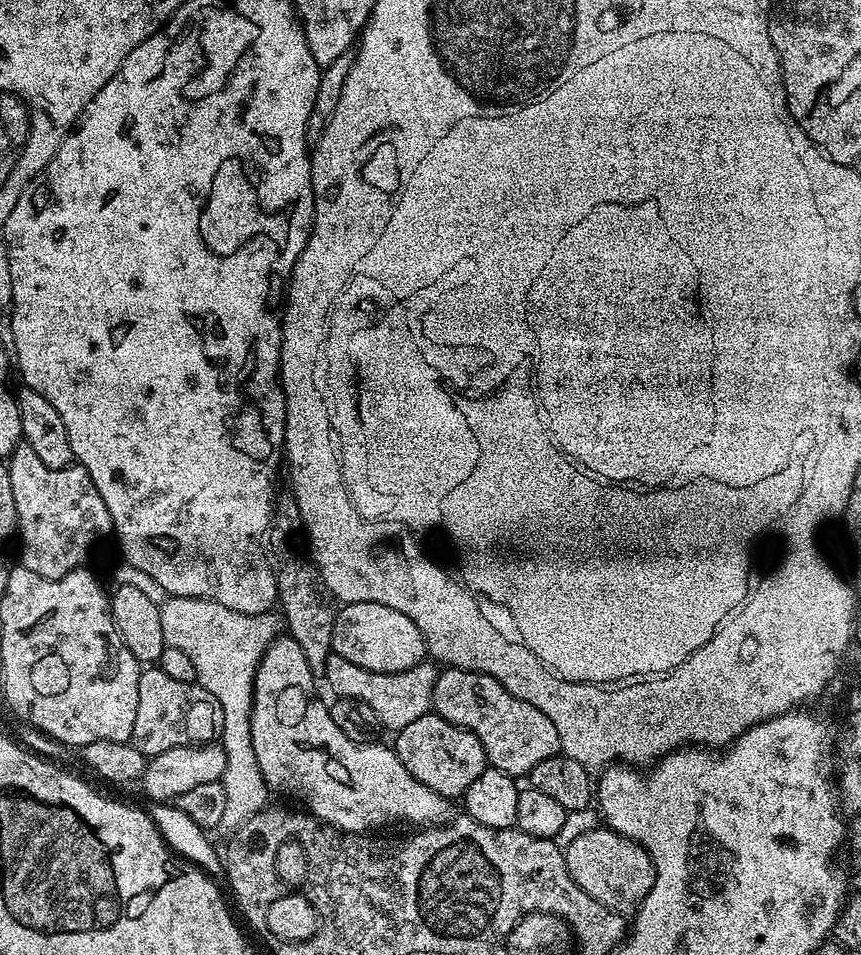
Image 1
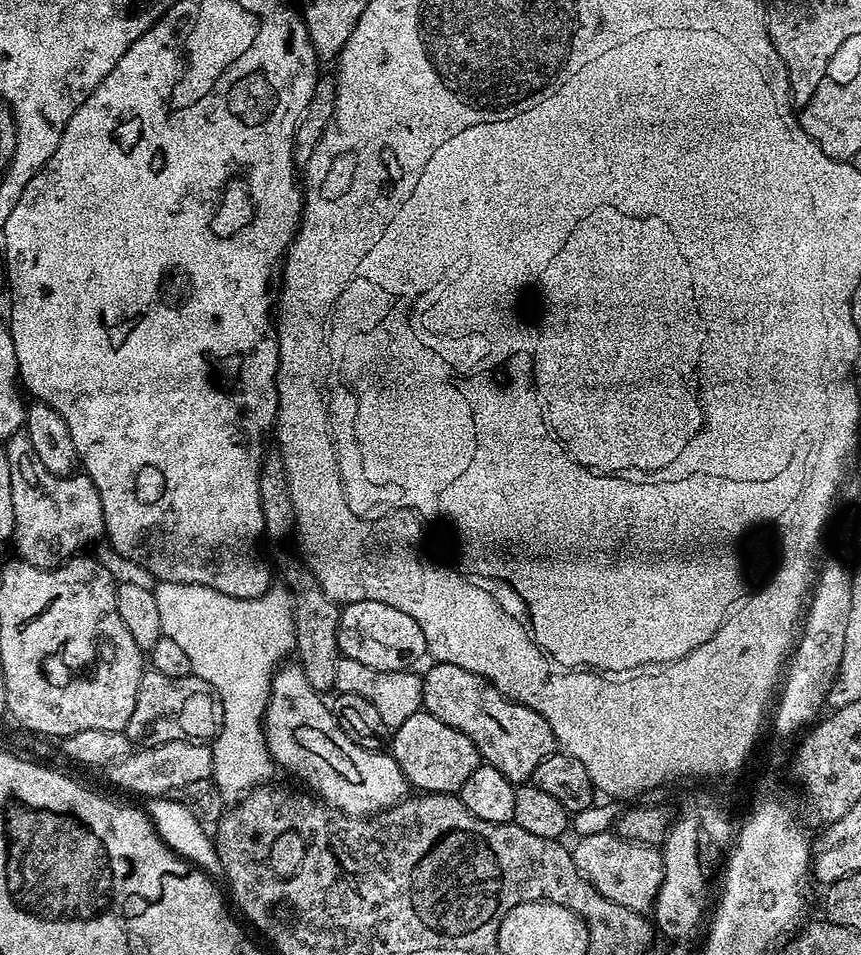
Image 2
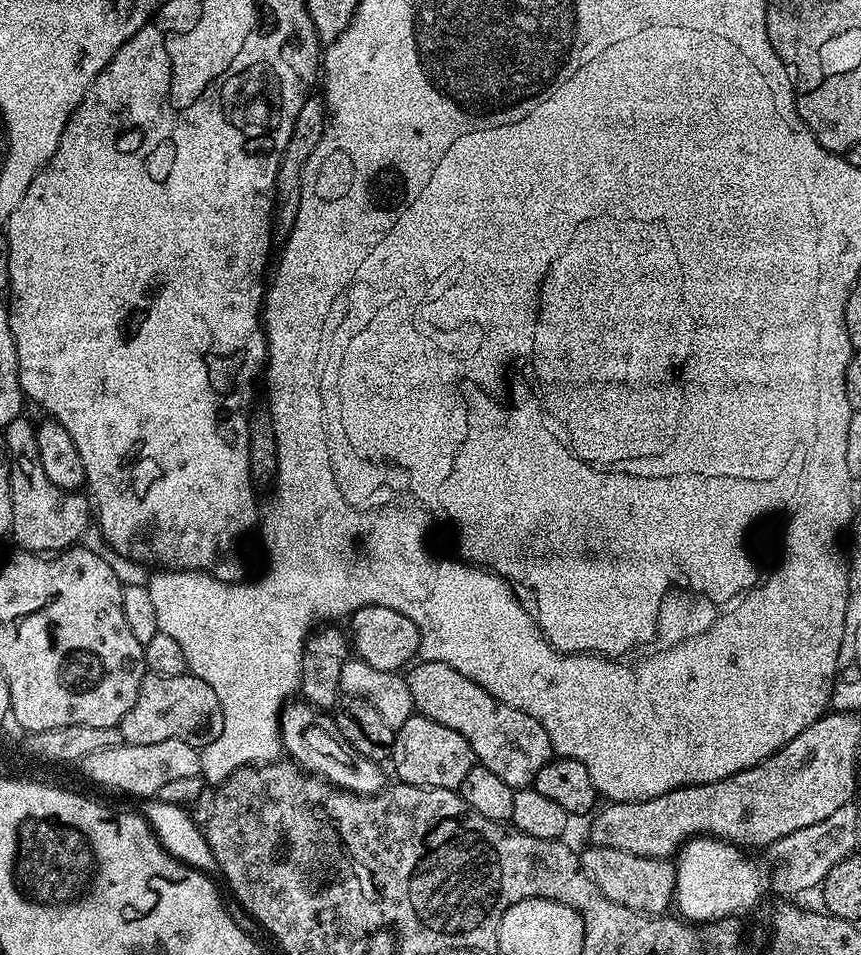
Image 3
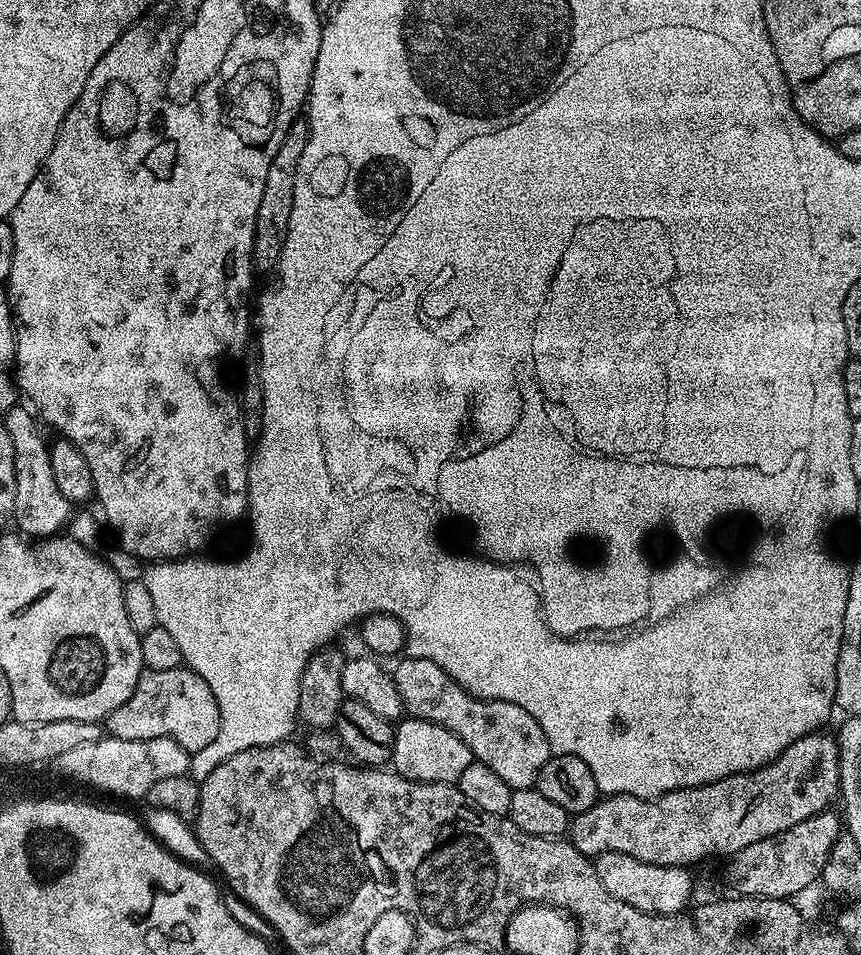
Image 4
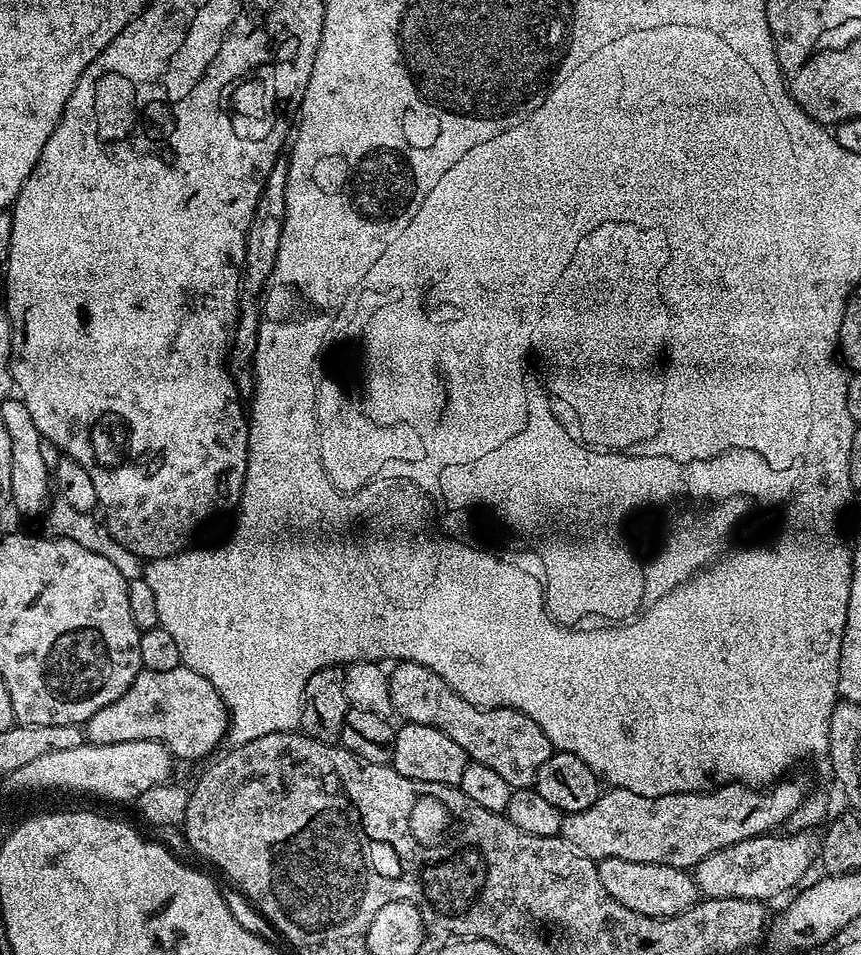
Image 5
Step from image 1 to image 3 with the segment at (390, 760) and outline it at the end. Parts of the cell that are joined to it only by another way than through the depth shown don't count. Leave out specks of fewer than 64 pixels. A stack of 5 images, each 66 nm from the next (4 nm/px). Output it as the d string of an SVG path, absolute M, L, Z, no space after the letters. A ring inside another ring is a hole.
M303 702L285 704L284 709L280 712L280 743L283 751L305 772L313 776L321 776L323 780L328 781L329 784L335 784L343 791L355 792L357 796L375 796L385 787L384 772L380 769L383 767L377 761L366 758L362 754L358 754L358 750L351 748L337 732L335 719L331 715L313 708L311 704Z

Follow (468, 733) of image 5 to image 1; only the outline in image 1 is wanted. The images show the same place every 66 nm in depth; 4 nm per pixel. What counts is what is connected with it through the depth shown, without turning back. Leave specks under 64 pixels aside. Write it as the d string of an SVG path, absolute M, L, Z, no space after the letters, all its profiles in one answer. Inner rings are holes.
M449 667L437 671L431 711L454 726L470 730L470 734L482 742L489 765L513 778L527 777L538 762L560 752L560 739L558 730L554 730L554 722L550 722L538 706L514 698L506 686L481 672Z

